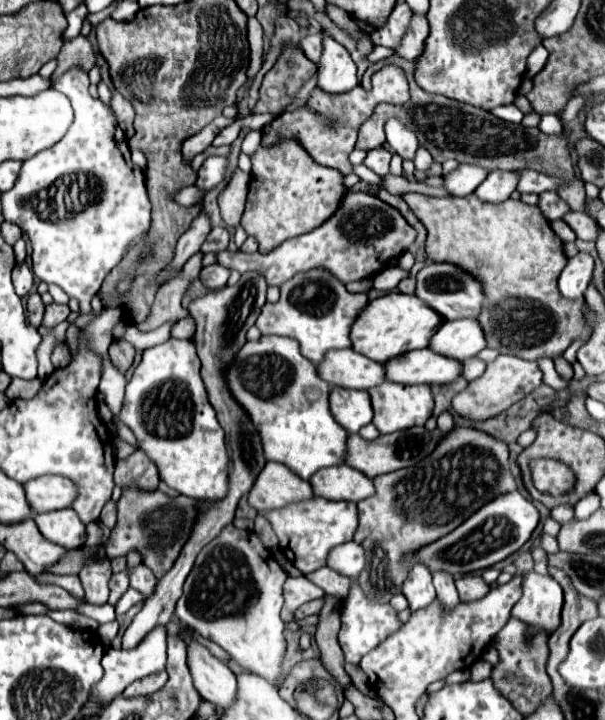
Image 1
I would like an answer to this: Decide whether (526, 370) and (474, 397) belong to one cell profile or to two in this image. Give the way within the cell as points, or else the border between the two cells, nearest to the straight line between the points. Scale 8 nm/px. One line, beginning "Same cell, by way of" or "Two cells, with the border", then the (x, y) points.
Same cell, by way of (500, 385)

